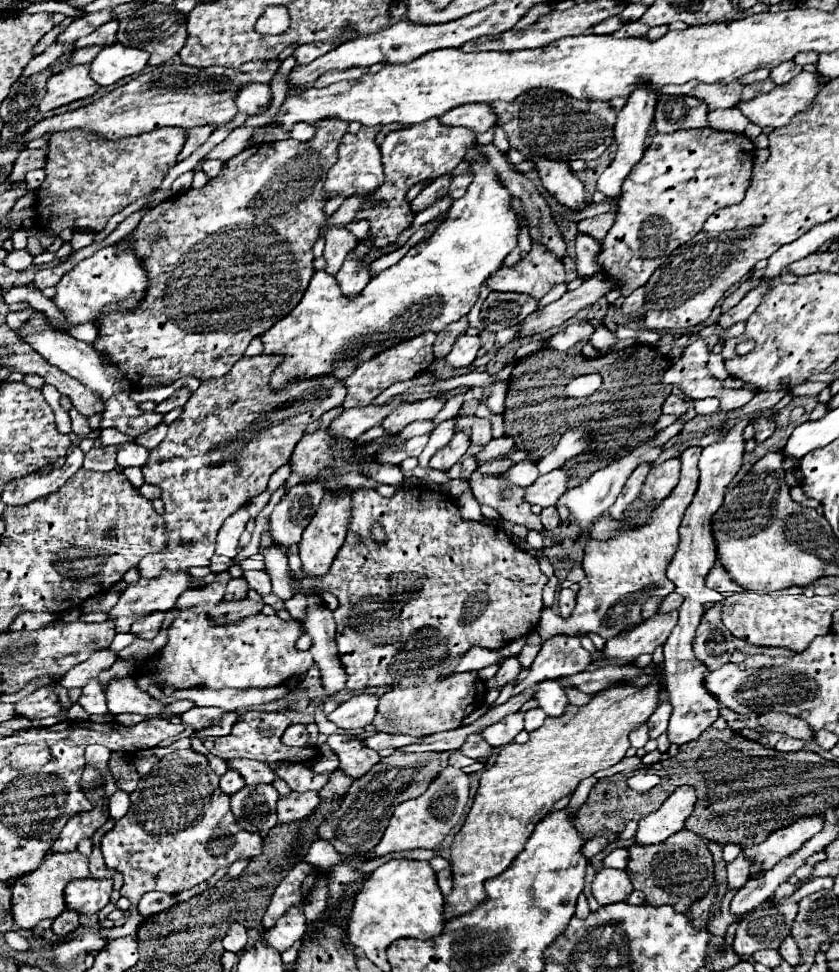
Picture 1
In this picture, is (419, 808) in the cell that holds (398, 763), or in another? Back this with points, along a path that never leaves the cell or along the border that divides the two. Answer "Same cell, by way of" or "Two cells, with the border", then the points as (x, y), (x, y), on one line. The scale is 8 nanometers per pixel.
Two cells, with the border (371, 854), (375, 846), (381, 841), (394, 809), (407, 800), (422, 796), (428, 790), (431, 782), (436, 777), (441, 776)

